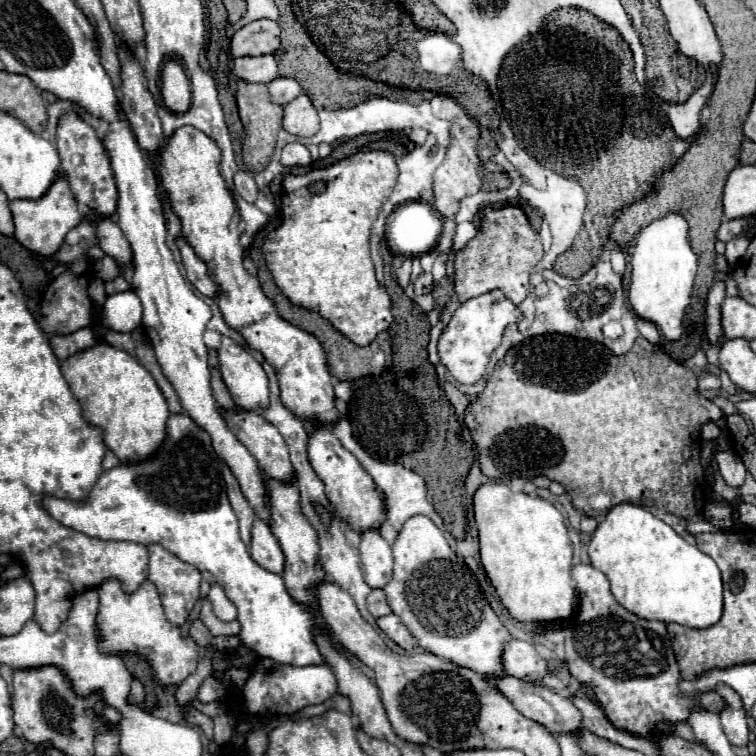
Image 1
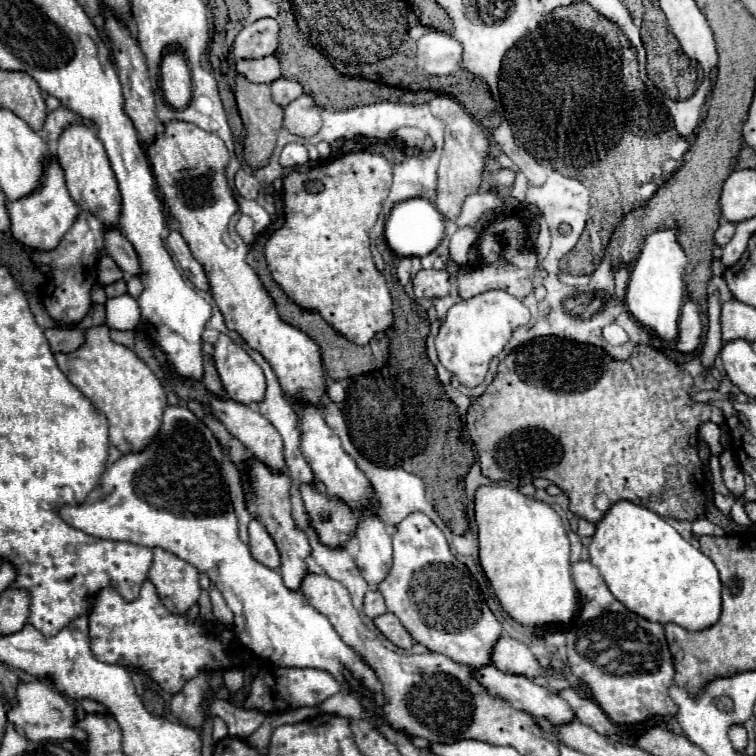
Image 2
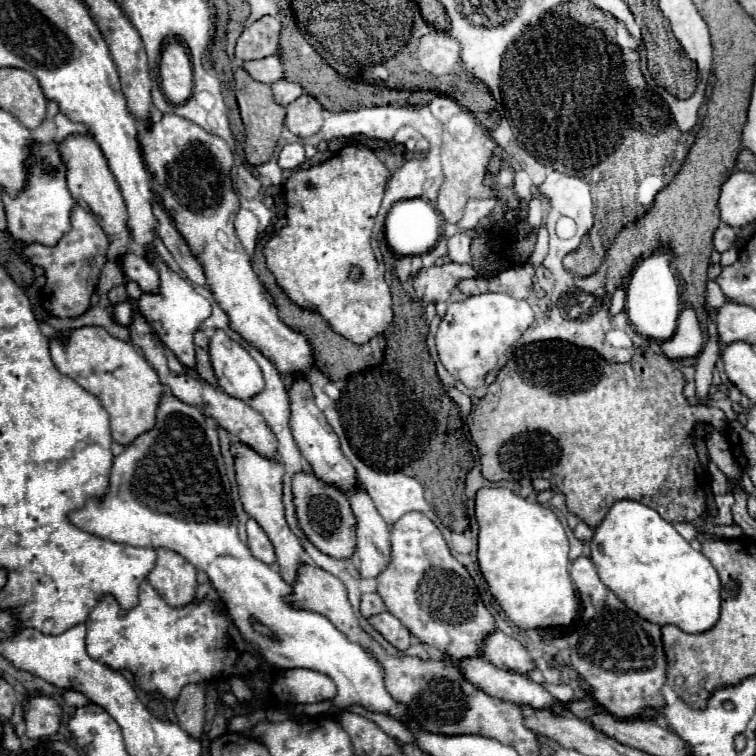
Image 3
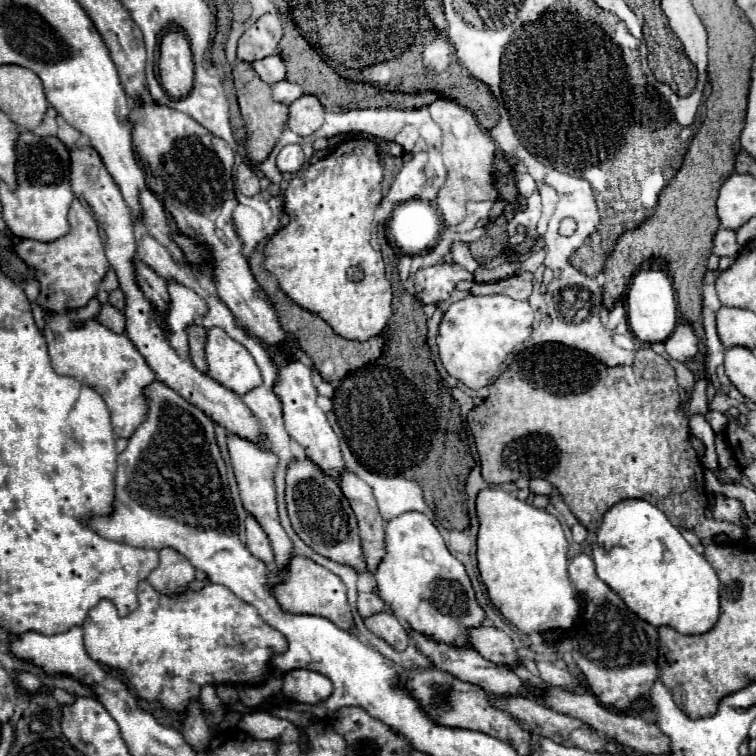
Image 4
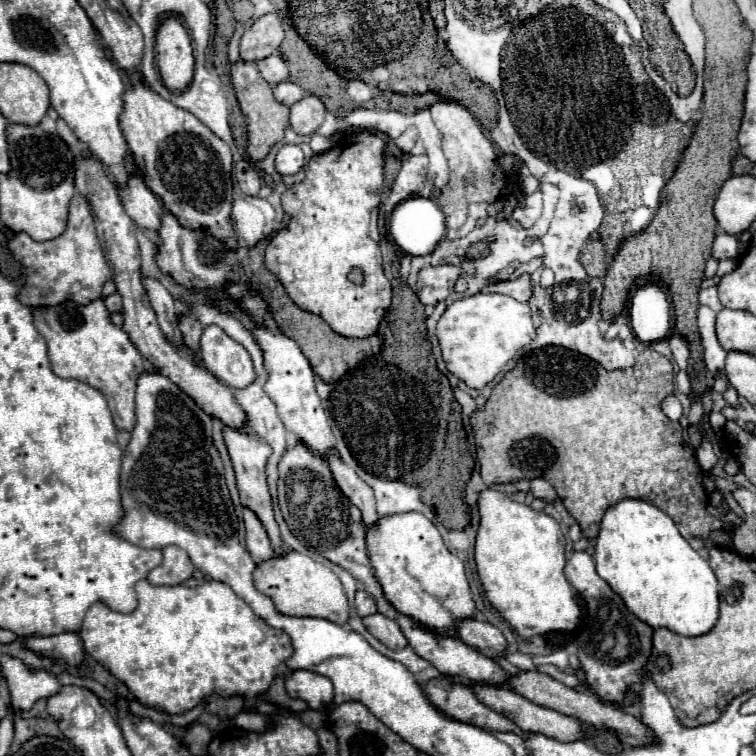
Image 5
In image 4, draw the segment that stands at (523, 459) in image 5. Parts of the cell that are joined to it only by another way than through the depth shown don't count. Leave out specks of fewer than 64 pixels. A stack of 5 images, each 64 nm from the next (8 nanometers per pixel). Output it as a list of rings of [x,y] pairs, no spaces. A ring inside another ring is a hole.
[[[542,344],[522,350],[518,360],[488,386],[488,398],[468,414],[468,426],[476,440],[484,480],[488,484],[502,484],[526,476],[528,480],[544,478],[564,496],[570,512],[588,532],[600,528],[602,514],[616,502],[640,498],[660,508],[676,528],[694,530],[698,538],[726,534],[730,540],[740,542],[746,534],[738,524],[732,526],[704,516],[704,470],[702,464],[698,464],[700,460],[690,444],[690,436],[684,436],[684,444],[678,444],[680,450],[672,448],[672,382],[676,382],[674,368],[650,348],[638,350],[632,366],[612,368],[564,344]]]

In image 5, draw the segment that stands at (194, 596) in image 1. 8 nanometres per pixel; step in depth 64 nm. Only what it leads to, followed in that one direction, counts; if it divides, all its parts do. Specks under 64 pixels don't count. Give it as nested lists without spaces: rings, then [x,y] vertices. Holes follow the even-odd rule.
[[[166,546],[162,550],[164,560],[148,574],[148,582],[154,586],[176,586],[188,580],[194,572],[194,566],[184,550],[178,546]]]

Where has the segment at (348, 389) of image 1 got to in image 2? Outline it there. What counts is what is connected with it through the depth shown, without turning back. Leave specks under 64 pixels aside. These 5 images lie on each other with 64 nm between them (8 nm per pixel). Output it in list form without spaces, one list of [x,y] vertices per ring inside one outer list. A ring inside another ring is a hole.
[[[330,382],[328,384],[328,398],[332,402],[342,402],[346,396],[346,388],[340,382]]]

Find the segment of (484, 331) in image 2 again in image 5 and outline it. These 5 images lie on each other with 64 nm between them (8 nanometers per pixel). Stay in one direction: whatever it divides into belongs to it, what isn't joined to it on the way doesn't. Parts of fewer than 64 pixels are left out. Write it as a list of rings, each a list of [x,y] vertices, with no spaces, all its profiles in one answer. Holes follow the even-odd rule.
[[[474,294],[446,308],[438,320],[436,336],[448,372],[452,372],[468,388],[484,388],[522,346],[534,340],[536,332],[528,302],[518,302],[502,294]]]

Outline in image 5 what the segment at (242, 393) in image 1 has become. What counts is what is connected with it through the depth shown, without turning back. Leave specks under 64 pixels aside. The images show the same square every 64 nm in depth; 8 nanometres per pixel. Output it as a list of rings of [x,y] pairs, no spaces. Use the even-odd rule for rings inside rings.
[[[206,326],[200,338],[200,350],[204,368],[230,388],[246,388],[256,380],[250,354],[222,328]]]

